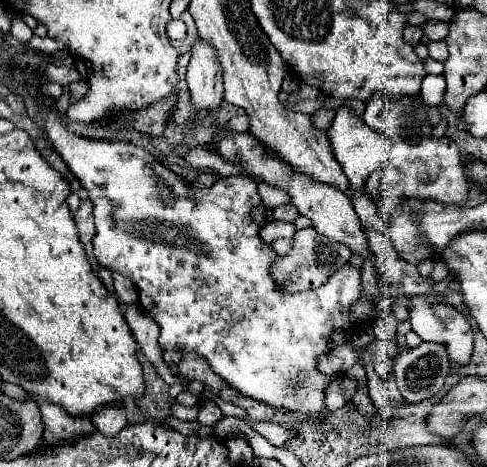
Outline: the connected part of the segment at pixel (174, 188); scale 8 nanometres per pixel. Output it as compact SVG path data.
M45 110L43 116L45 132L53 142L53 148L61 154L93 202L93 216L97 222L93 246L97 262L125 274L135 284L141 308L161 326L161 348L171 350L179 346L185 352L197 352L241 394L269 402L271 406L281 406L287 412L321 418L325 388L331 378L317 370L317 360L329 350L325 340L327 334L349 330L357 324L349 314L349 306L355 304L361 294L361 270L347 264L337 270L327 284L315 290L281 294L269 278L269 262L277 252L271 246L263 246L259 238L261 226L249 218L249 210L261 204L255 182L229 176L219 178L209 188L195 190L143 148L125 142L91 142L71 134L59 114Z

